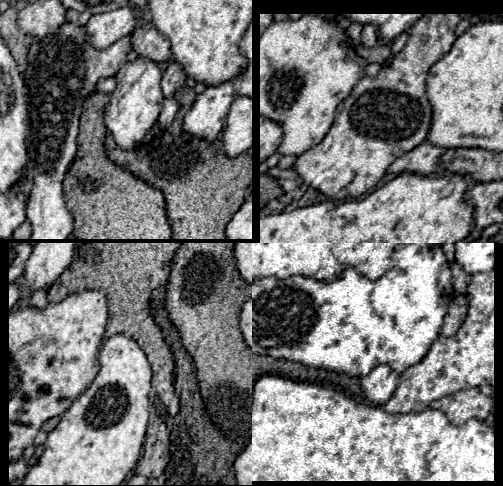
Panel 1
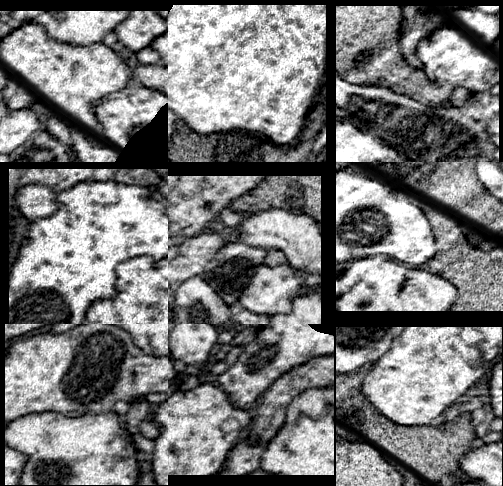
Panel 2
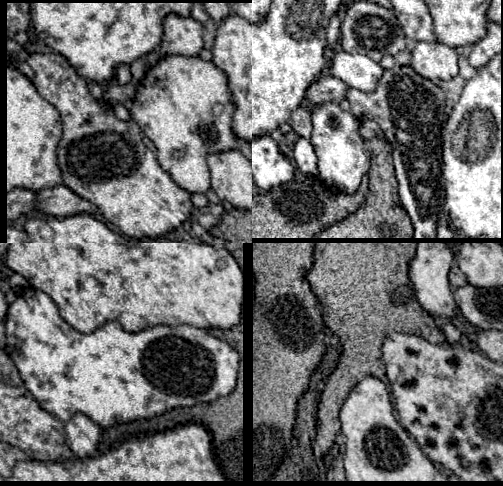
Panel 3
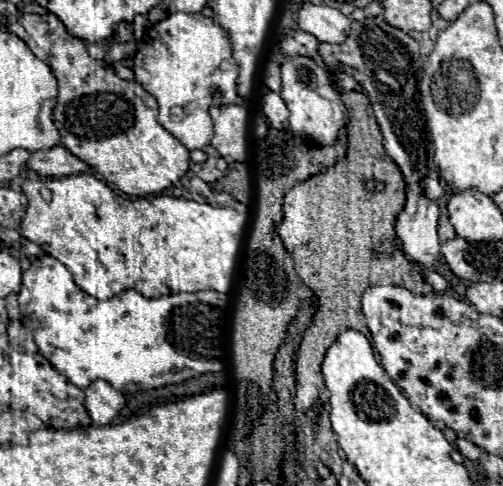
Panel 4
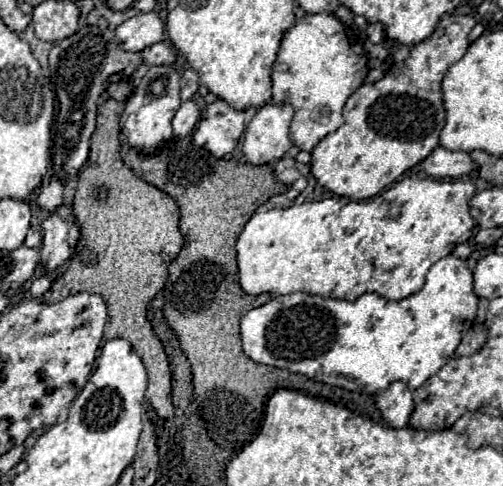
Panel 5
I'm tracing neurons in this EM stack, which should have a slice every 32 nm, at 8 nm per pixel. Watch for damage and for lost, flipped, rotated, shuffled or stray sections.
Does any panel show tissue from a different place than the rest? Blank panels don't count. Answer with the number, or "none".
none

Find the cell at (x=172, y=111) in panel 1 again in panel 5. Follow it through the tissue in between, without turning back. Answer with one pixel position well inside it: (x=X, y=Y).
(x=188, y=115)

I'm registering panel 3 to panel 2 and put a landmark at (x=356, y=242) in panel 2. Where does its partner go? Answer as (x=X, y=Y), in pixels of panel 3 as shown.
(x=398, y=447)

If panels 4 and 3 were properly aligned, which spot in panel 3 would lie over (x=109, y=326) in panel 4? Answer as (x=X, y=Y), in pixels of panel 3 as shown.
(x=91, y=359)

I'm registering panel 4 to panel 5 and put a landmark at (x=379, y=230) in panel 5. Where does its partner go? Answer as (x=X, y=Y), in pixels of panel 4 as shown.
(x=118, y=228)

